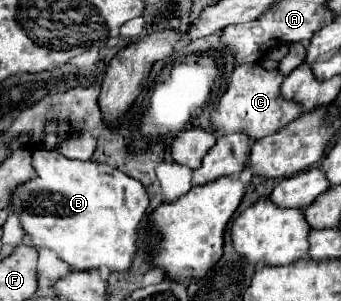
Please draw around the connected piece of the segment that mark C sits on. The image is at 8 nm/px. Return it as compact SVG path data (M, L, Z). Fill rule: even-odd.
M239 64L229 80L227 92L219 100L217 108L211 112L211 124L223 134L245 132L253 140L275 134L295 118L303 114L303 106L281 96L283 74L279 70L267 70L261 64Z

